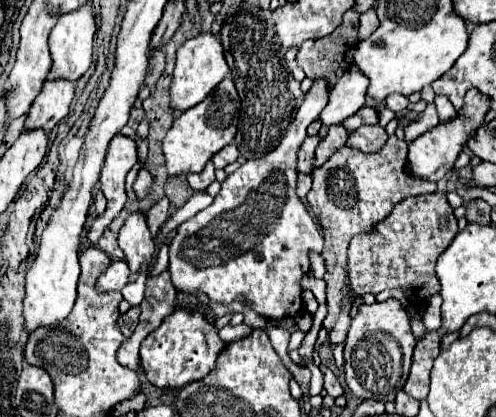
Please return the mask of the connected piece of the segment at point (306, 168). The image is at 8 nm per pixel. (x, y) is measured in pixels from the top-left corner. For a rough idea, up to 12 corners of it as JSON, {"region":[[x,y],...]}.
{"region":[[307,136],[297,154],[297,172],[313,170],[317,136]]}

